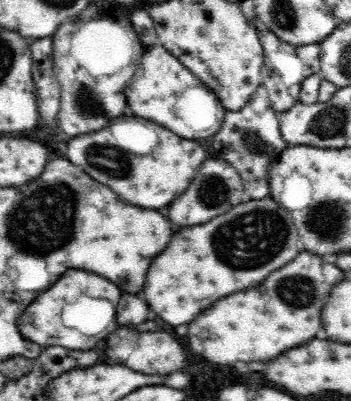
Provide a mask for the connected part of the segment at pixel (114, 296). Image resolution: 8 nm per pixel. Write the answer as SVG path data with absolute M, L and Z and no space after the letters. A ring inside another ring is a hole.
M68 269L66 274L60 276L58 282L51 282L51 284L54 284L54 286L48 288L46 292L40 292L22 311L22 314L18 316L20 334L24 339L36 343L40 348L60 346L76 351L92 350L96 346L96 342L100 342L104 338L98 338L98 334L92 334L89 337L88 334L82 334L76 329L64 326L62 323L62 310L64 310L64 306L68 306L70 302L76 302L82 294L92 298L106 298L112 304L116 304L120 300L122 292L110 280L106 280L106 278L98 276L98 274L84 272L84 269Z

